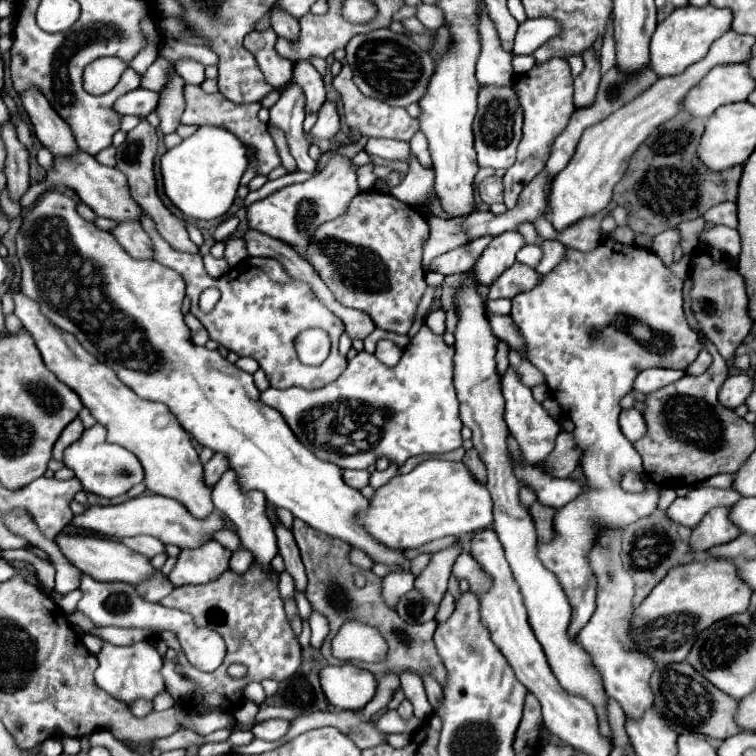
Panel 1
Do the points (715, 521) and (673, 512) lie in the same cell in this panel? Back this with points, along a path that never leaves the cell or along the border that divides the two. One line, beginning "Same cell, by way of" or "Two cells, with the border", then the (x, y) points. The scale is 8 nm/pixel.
Two cells, with the border (690, 530), (699, 527), (699, 523), (709, 511), (719, 507), (729, 509)

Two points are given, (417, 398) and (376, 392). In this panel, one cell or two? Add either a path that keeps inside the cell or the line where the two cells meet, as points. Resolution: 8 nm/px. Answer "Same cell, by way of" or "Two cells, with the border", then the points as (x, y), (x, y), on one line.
Same cell, by way of (397, 391)

